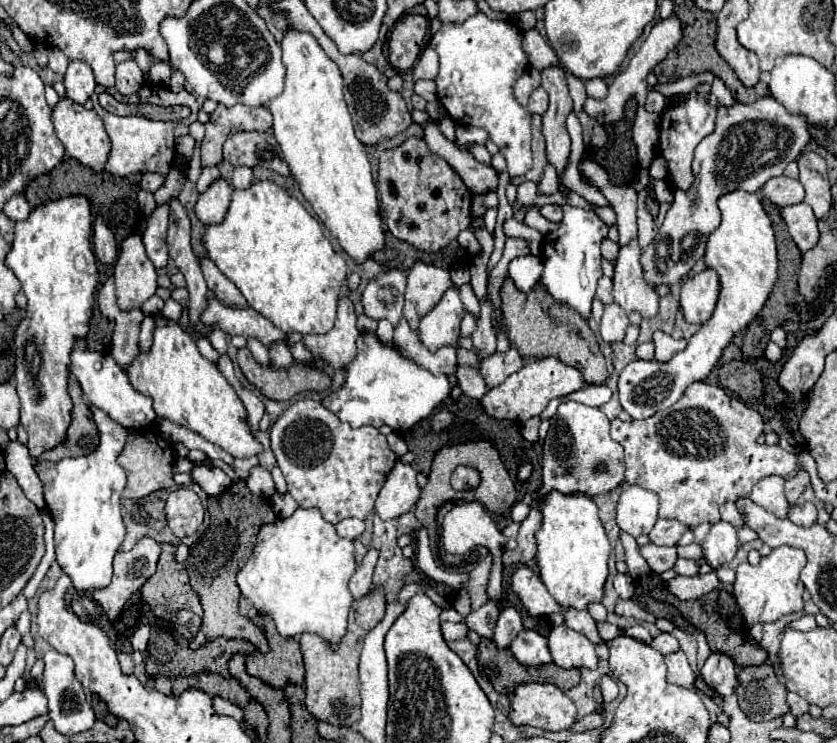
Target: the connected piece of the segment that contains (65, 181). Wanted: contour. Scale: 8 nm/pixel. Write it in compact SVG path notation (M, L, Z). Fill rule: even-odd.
M66 159L58 167L54 167L50 173L36 177L28 185L24 195L26 195L28 203L30 203L30 207L40 207L40 203L70 197L70 195L84 195L86 199L90 199L94 209L98 209L102 213L106 225L112 229L116 241L120 243L122 239L136 233L138 223L142 221L142 211L140 211L138 201L136 201L140 177L142 177L140 173L128 175L128 177L114 177L110 173L96 173L90 167L78 163L76 159Z

